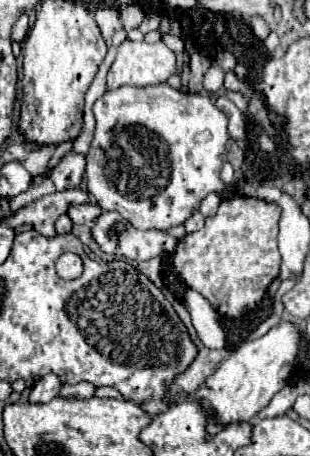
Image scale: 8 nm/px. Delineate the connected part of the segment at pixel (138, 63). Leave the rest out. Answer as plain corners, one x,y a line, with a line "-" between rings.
125,40
119,46
117,58
109,68
107,90
117,90
117,88
121,88
125,84
129,84
129,86
155,86
155,84
167,82
167,78
171,74
175,74
175,54
163,42
147,44
147,42

